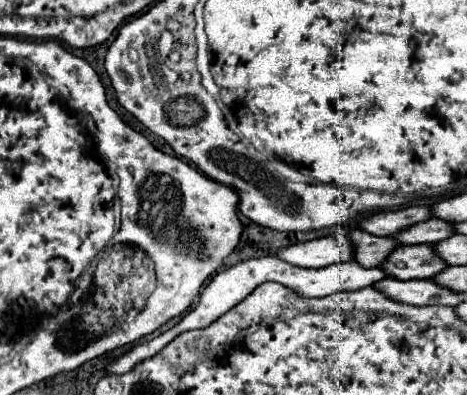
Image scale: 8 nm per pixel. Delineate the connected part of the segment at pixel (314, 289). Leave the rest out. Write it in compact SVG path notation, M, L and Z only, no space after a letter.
M268 255L268 257L260 257L260 259L248 259L248 261L240 261L236 263L234 267L230 269L224 269L220 271L202 291L200 299L198 299L198 305L188 311L184 315L184 319L174 325L172 329L168 329L166 333L160 333L156 335L154 339L146 341L146 343L140 343L136 345L134 349L130 349L126 355L122 355L120 359L116 359L108 371L110 373L128 373L132 371L138 363L146 361L146 359L152 359L162 347L166 347L174 337L178 337L180 333L184 331L192 331L192 329L204 329L208 327L212 321L216 321L218 317L222 317L224 313L228 313L234 305L238 305L242 299L246 299L258 285L266 283L266 281L276 281L276 283L282 283L290 289L294 289L296 293L304 295L304 297L326 297L326 295L332 295L336 291L358 291L358 289L364 289L364 287L372 287L374 283L386 279L388 273L382 269L382 267L372 267L372 269L366 269L362 265L358 265L356 261L350 261L350 263L336 263L336 265L330 265L330 267L322 267L322 269L304 269L304 267L298 267L298 265L292 265L276 255Z

